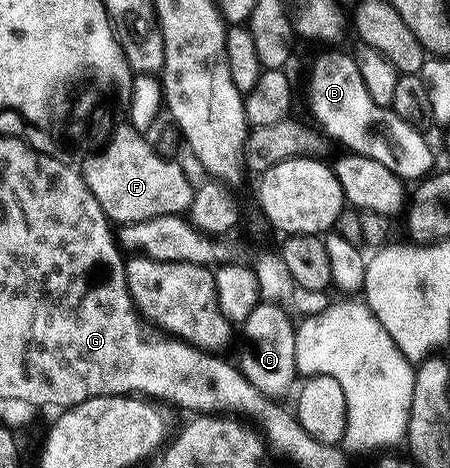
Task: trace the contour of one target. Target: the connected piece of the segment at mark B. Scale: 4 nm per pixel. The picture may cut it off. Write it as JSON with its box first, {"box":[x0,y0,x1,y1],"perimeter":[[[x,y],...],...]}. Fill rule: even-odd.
{"box":[309,51,434,181],"perimeter":[[[329,51],[321,54],[313,63],[309,77],[309,107],[317,119],[316,124],[329,136],[329,134],[341,141],[352,154],[360,157],[375,159],[391,169],[397,177],[404,181],[420,180],[430,174],[434,168],[433,151],[425,141],[425,135],[413,125],[403,122],[393,113],[392,108],[384,107],[375,103],[363,86],[363,79],[358,71],[358,64],[355,63],[352,54],[339,51]]]}

